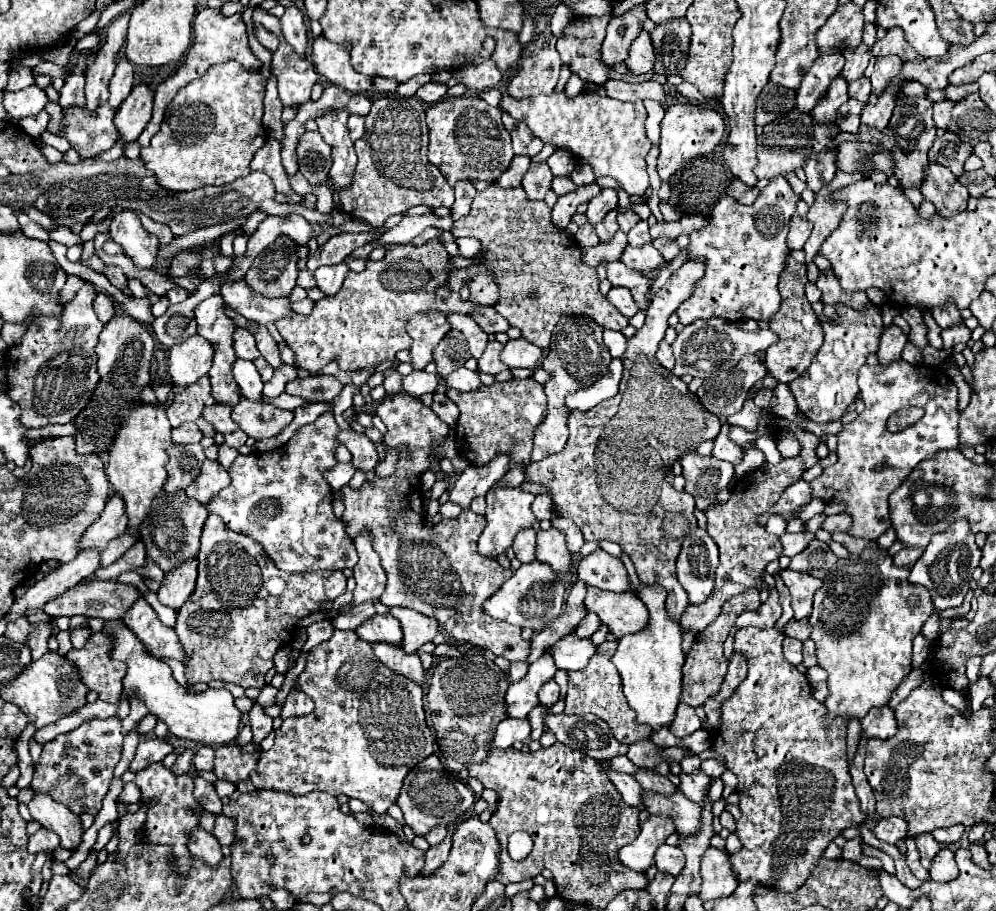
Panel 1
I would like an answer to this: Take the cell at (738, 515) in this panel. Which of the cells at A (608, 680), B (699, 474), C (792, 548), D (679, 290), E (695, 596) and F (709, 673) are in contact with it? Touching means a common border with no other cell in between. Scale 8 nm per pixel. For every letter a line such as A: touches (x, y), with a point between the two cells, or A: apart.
A: apart
B: touches (708, 505)
C: touches (781, 546)
D: touches (683, 612)
E: touches (715, 569)
F: touches (724, 603)

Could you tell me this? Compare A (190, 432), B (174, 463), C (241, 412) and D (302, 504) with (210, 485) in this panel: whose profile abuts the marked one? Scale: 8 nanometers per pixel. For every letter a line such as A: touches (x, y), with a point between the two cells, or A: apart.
A: apart
B: touches (197, 474)
C: apart
D: touches (223, 488)

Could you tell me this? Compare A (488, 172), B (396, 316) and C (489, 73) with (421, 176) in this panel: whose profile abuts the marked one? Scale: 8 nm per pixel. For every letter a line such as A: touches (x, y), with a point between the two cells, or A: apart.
A: touches (427, 151)
B: apart
C: apart

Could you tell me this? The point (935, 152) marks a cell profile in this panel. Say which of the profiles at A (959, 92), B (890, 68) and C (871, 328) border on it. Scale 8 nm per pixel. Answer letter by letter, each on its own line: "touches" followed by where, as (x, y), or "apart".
A: apart
B: apart
C: apart

